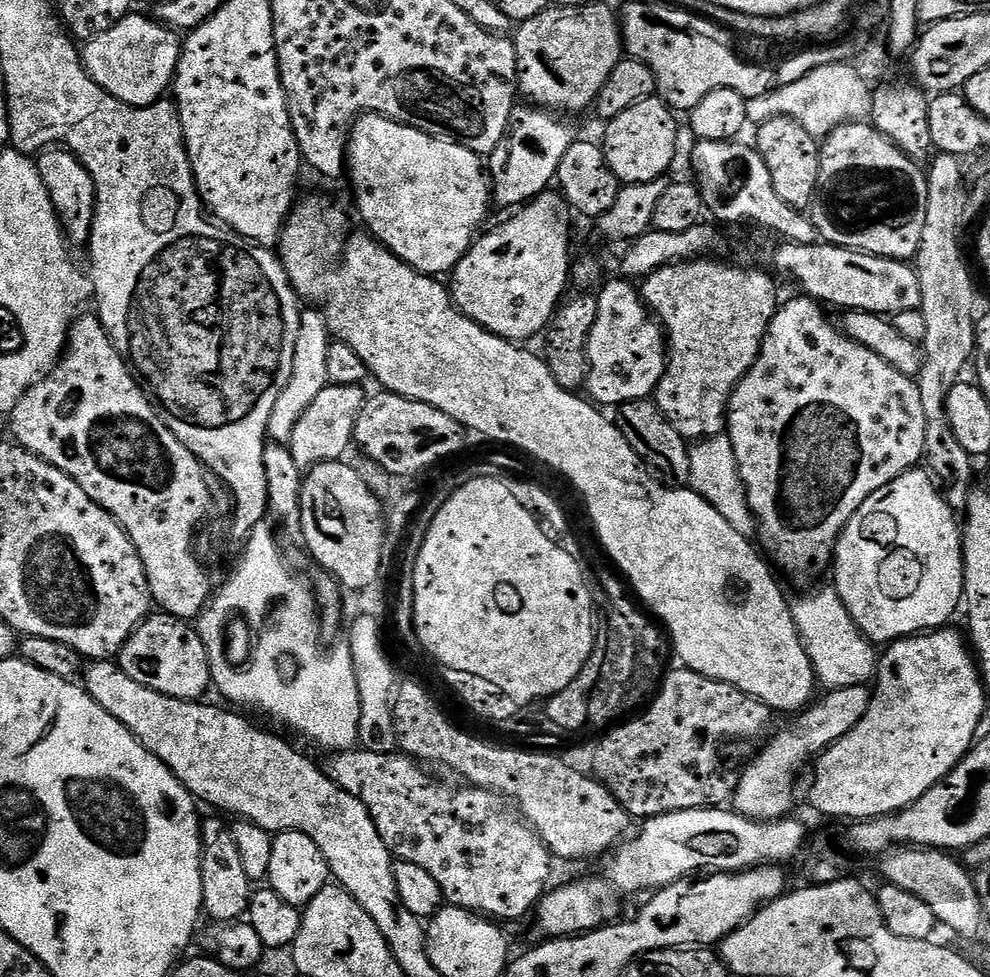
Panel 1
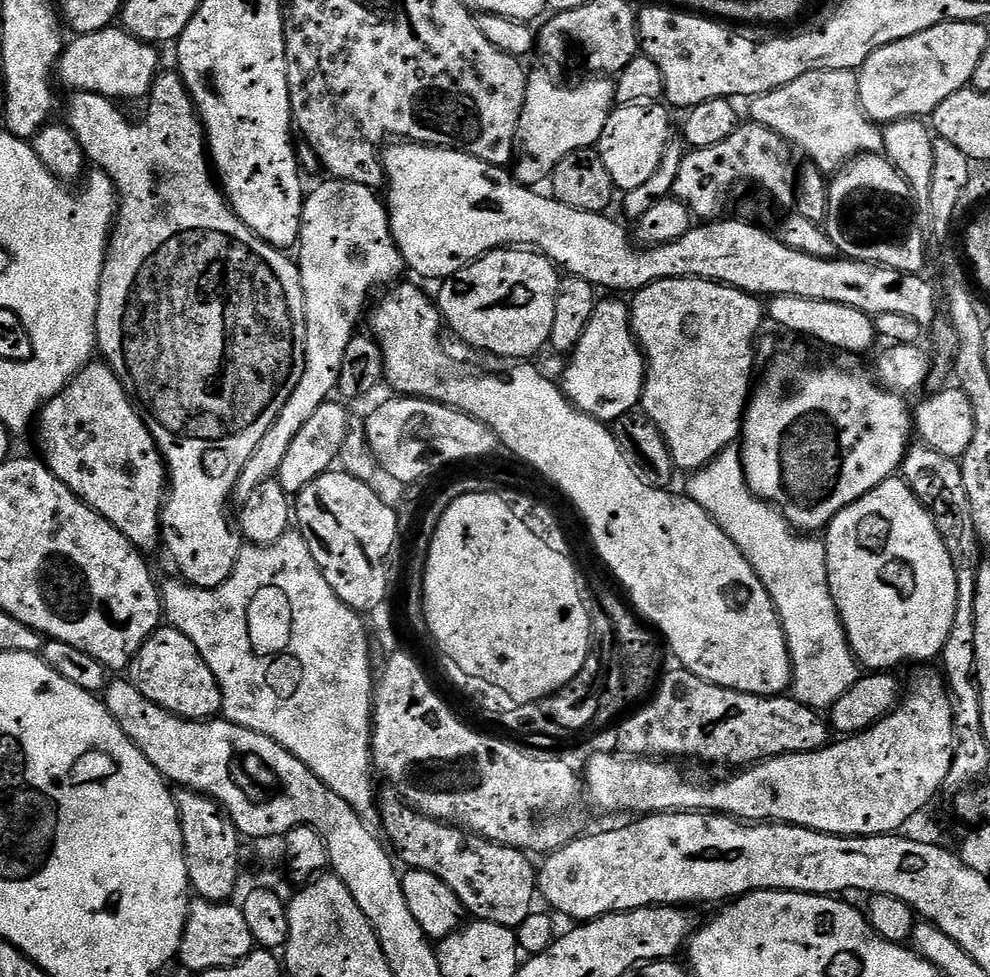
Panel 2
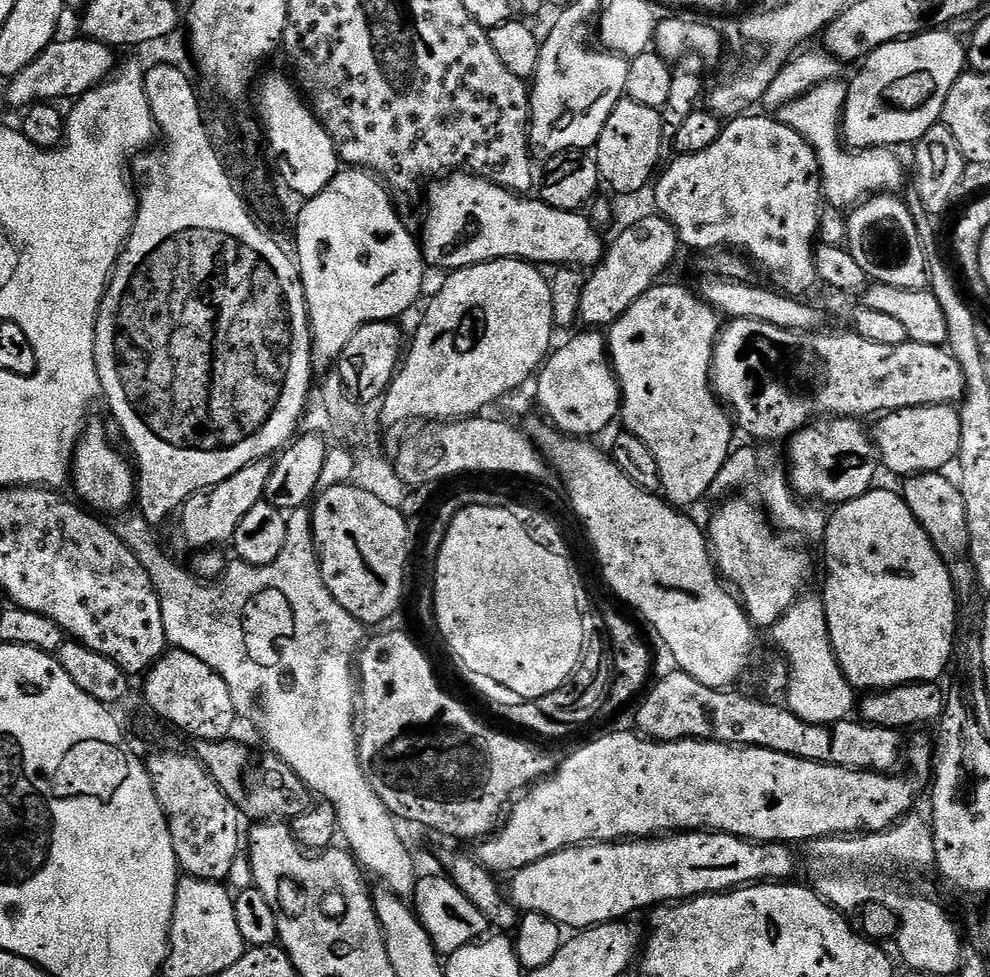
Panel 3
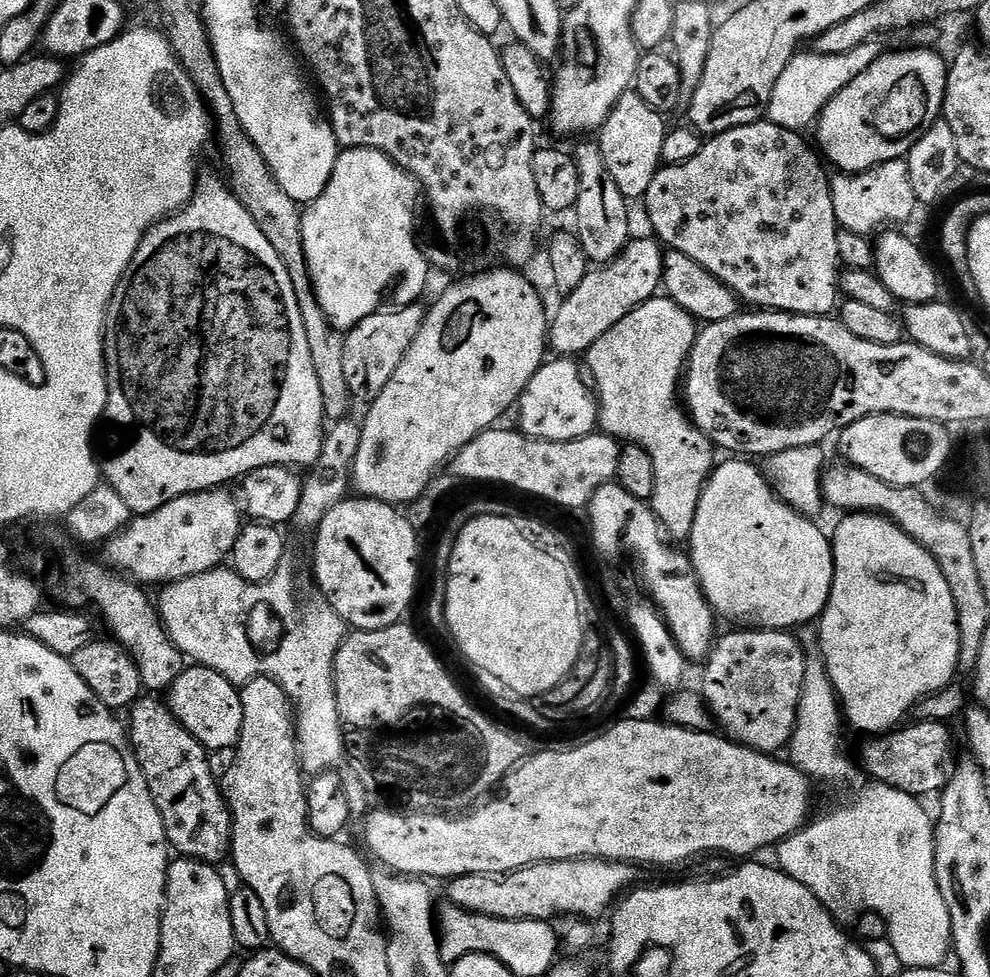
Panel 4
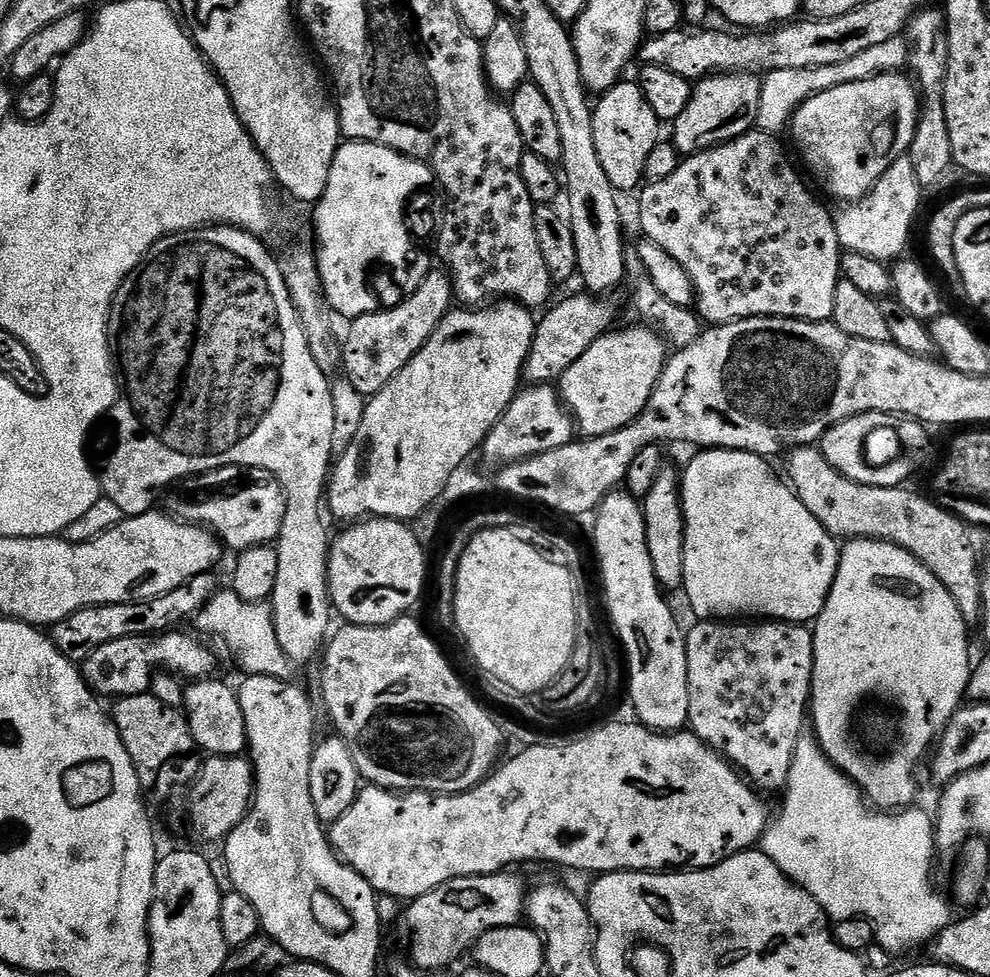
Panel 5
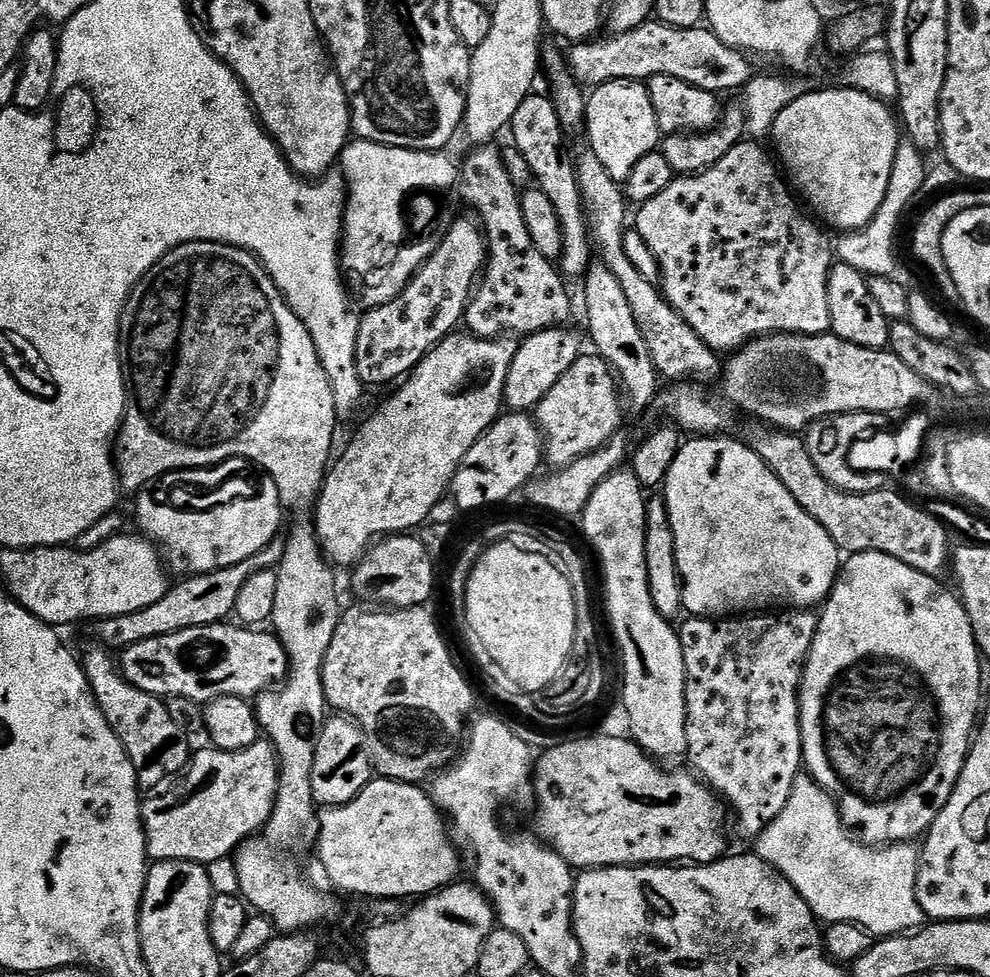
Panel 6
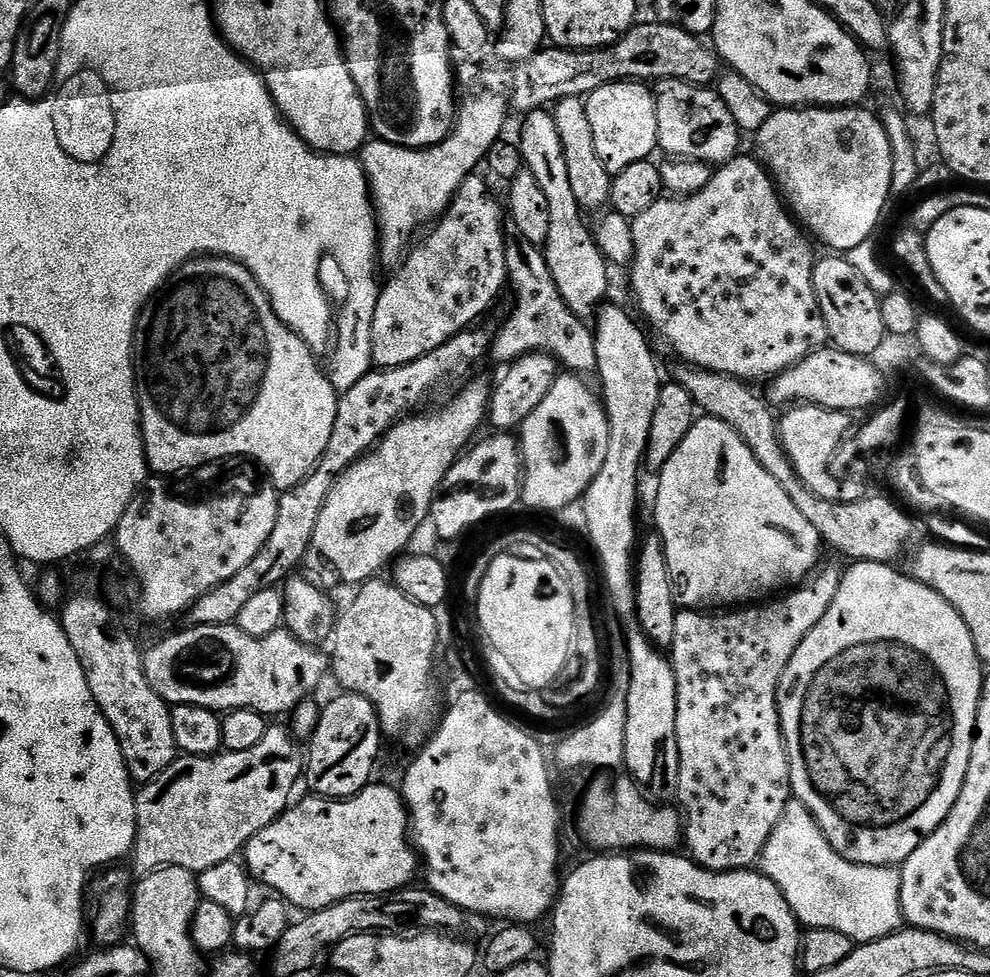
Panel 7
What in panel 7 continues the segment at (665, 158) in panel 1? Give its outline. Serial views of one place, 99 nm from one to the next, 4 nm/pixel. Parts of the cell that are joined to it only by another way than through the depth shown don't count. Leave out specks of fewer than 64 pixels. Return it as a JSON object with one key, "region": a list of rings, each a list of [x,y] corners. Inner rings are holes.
{"region":[[[617,80],[588,93],[586,107],[590,130],[593,131],[594,150],[602,166],[615,174],[634,166],[634,162],[647,160],[657,151],[656,97],[647,83],[635,80]]]}

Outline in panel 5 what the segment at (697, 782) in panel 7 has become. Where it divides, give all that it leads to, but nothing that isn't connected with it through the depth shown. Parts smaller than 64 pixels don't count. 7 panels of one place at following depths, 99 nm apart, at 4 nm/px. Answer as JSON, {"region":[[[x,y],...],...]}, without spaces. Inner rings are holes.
{"region":[[[783,620],[696,622],[686,632],[686,666],[690,694],[687,727],[701,742],[735,765],[761,793],[779,793],[787,785],[788,771],[810,716],[814,670],[812,628],[786,624]]]}

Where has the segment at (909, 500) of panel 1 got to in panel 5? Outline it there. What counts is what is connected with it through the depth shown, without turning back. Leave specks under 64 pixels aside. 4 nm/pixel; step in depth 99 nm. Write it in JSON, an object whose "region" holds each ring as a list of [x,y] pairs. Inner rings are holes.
{"region":[[[849,540],[840,549],[840,565],[832,583],[826,606],[822,606],[820,615],[814,621],[814,670],[812,671],[812,698],[810,701],[810,724],[814,729],[816,741],[835,768],[849,776],[864,793],[867,803],[880,810],[903,810],[913,803],[916,796],[916,771],[920,763],[929,759],[940,733],[950,722],[950,718],[965,703],[968,695],[968,683],[972,677],[974,656],[968,653],[968,632],[970,626],[962,618],[962,610],[954,606],[950,590],[926,570],[914,554],[902,550],[896,544],[885,540]]]}

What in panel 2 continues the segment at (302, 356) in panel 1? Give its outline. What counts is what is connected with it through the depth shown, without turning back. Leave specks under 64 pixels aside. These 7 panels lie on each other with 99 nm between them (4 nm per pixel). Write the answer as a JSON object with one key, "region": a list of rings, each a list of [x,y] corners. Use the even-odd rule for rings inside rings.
{"region":[[[328,178],[325,181],[313,191],[311,189],[305,197],[298,245],[298,253],[300,252],[298,267],[303,286],[304,309],[307,312],[307,354],[304,373],[302,378],[298,378],[298,386],[294,386],[294,394],[290,394],[286,406],[282,406],[274,426],[270,426],[266,438],[260,443],[258,450],[254,450],[240,479],[236,481],[234,492],[240,498],[249,496],[258,485],[273,479],[279,473],[282,458],[286,458],[286,450],[290,450],[294,438],[298,438],[298,430],[302,430],[302,426],[310,422],[310,417],[313,416],[314,410],[318,410],[318,406],[329,403],[333,399],[334,393],[340,387],[342,357],[356,334],[356,324],[366,306],[366,298],[377,286],[385,287],[399,281],[400,274],[406,270],[401,252],[393,242],[385,205],[377,198],[379,195],[360,183],[350,183],[335,178]]]}

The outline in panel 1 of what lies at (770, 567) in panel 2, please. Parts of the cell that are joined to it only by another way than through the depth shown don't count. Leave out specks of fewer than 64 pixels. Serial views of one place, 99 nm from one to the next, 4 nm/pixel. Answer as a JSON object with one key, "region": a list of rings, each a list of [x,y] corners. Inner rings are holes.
{"region":[[[726,434],[709,436],[691,445],[688,457],[690,458],[690,478],[688,484],[692,491],[697,492],[703,500],[710,502],[738,534],[752,538],[757,535],[758,525],[755,516],[748,506],[748,499],[744,493],[744,483],[738,470],[738,462],[734,458],[734,446]],[[835,587],[820,588],[802,597],[800,601],[795,601],[792,604],[792,617],[821,689],[833,692],[846,686],[858,686],[875,677],[878,667],[877,649],[873,641],[856,625]]]}

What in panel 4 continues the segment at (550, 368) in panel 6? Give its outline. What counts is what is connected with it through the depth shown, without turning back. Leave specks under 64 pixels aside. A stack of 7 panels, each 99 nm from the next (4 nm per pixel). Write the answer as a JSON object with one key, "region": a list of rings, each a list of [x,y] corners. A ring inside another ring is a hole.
{"region":[[[651,235],[638,238],[637,240],[629,239],[628,245],[618,253],[609,264],[601,264],[593,267],[586,274],[586,278],[582,278],[582,282],[578,286],[578,290],[571,292],[569,296],[563,297],[559,302],[560,309],[554,312],[550,320],[550,348],[557,357],[560,358],[576,358],[587,353],[590,346],[594,346],[594,342],[598,342],[598,338],[602,338],[602,334],[606,334],[606,330],[610,330],[614,326],[618,326],[618,322],[622,322],[622,318],[626,318],[626,314],[630,314],[638,306],[642,306],[647,300],[651,300],[653,296],[661,291],[664,283],[664,260],[665,249],[659,240]]]}

